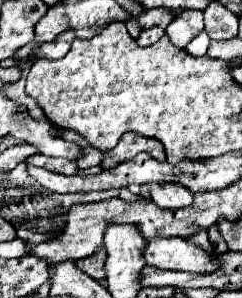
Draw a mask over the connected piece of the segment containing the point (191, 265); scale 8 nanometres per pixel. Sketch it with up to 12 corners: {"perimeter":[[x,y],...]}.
{"perimeter":[[182,237],[146,241],[144,261],[158,269],[214,271],[214,255]]}

